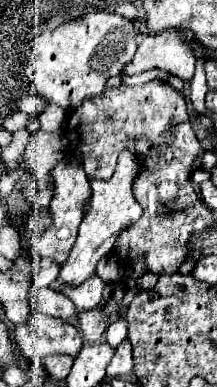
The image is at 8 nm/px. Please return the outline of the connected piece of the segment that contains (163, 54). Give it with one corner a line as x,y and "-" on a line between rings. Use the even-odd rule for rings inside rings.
168,30
146,36
134,58
124,66
124,74
140,74
158,68
178,76
184,82
190,82
194,76
194,64
196,56
184,44
182,34

